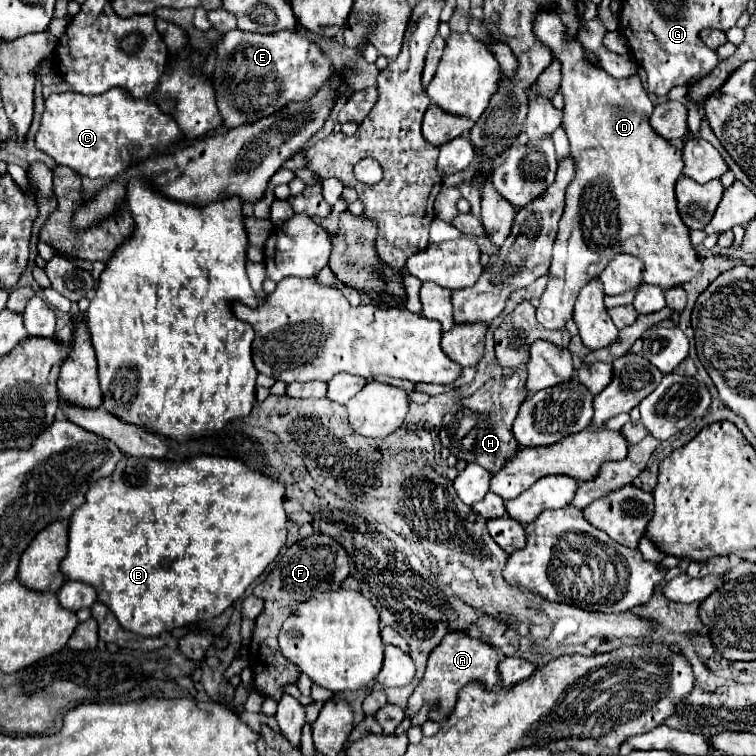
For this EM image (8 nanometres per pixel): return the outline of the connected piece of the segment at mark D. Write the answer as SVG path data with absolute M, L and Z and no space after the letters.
M554 8L550 10L540 10L534 18L534 34L536 38L548 46L554 54L556 60L560 60L562 64L562 86L560 86L560 92L564 96L564 118L562 118L562 128L570 140L570 150L572 150L572 160L574 164L578 164L576 168L576 176L572 180L572 184L568 186L566 190L566 210L564 210L564 216L560 220L560 230L558 230L558 238L556 238L556 244L554 244L554 256L552 256L552 266L550 266L550 274L548 274L548 286L544 290L544 294L540 296L540 306L536 310L538 314L538 322L544 326L544 328L550 328L550 330L562 330L566 326L566 322L572 318L572 308L574 308L574 302L576 302L576 296L580 292L580 288L584 284L588 284L588 280L592 278L598 278L600 272L606 268L606 264L618 254L618 252L626 252L626 254L632 254L636 258L640 258L644 262L643 281L646 284L656 284L660 288L672 288L672 286L678 286L678 284L684 284L688 280L692 280L700 270L702 270L702 264L700 264L700 258L690 242L690 230L684 228L684 222L680 220L678 216L678 210L676 210L676 196L674 196L674 184L676 180L680 178L682 174L682 152L678 148L674 148L666 138L662 138L660 134L656 134L648 122L650 114L652 114L652 108L654 104L650 102L646 90L642 88L642 82L638 76L628 76L628 78L612 78L610 74L606 74L598 64L590 64L586 58L584 58L584 46L576 40L576 38L568 38L568 30L566 26L562 24L560 16L556 14Z

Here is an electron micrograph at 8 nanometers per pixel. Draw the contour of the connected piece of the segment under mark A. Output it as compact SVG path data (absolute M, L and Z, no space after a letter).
M450 632L444 636L444 640L432 650L432 656L428 658L426 674L422 682L416 686L408 700L408 714L414 716L422 706L434 706L434 710L428 712L428 720L440 722L450 716L456 704L456 694L460 688L464 688L468 682L480 682L486 690L494 690L500 684L498 676L498 664L504 660L502 652L496 652L494 648L488 648L488 644L480 644L480 640L472 640L470 636L464 636L464 632Z

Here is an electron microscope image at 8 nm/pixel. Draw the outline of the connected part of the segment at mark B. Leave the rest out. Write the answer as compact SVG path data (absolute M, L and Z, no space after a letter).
M124 456L124 460L116 464L114 472L108 478L100 478L88 488L86 502L72 512L68 526L68 554L60 564L60 572L64 574L66 580L90 584L98 592L98 600L114 612L124 630L140 636L160 636L162 632L170 632L172 628L220 616L234 600L238 600L244 594L244 590L278 556L280 548L286 542L286 526L288 526L288 516L284 512L284 484L260 476L250 468L244 468L244 464L240 464L238 460L196 456L176 464L160 464L160 460L140 460Z

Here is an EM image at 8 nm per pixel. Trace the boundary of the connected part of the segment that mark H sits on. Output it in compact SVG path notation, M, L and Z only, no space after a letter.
M508 378L486 382L478 392L474 392L468 398L462 398L450 408L450 412L444 414L440 428L440 440L444 448L448 448L456 458L476 462L484 466L488 472L496 472L496 468L504 466L504 460L512 456L512 448L516 448L518 444L512 434L512 422L524 398L526 390L522 378L516 386L510 386Z

